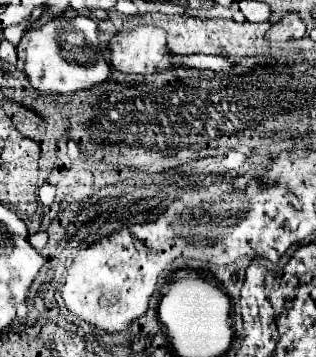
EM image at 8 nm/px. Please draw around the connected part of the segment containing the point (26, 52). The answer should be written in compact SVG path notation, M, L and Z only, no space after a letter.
M54 16L44 26L30 30L20 40L16 50L20 68L30 78L32 88L38 92L68 94L84 90L106 80L110 74L106 56L100 54L102 46L98 40L98 26L88 16Z

